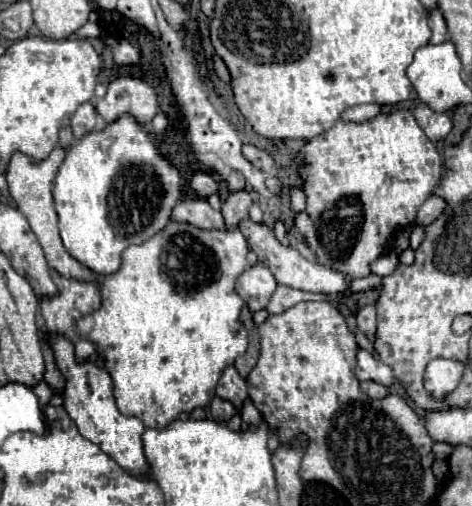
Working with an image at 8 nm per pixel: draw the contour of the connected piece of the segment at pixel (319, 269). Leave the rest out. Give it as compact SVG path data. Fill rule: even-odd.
M247 219L245 223L241 223L239 229L241 229L243 235L247 237L247 241L249 241L251 249L257 253L259 261L273 271L277 283L283 283L283 285L289 285L289 287L301 289L301 291L311 291L311 293L329 293L329 295L351 295L351 293L353 293L353 291L351 291L351 279L349 279L349 277L345 277L343 273L329 271L327 267L323 267L323 265L319 265L319 263L315 263L315 261L305 259L299 251L281 245L281 243L277 241L273 229L269 229L267 225L263 225L263 223L253 223L253 221Z

